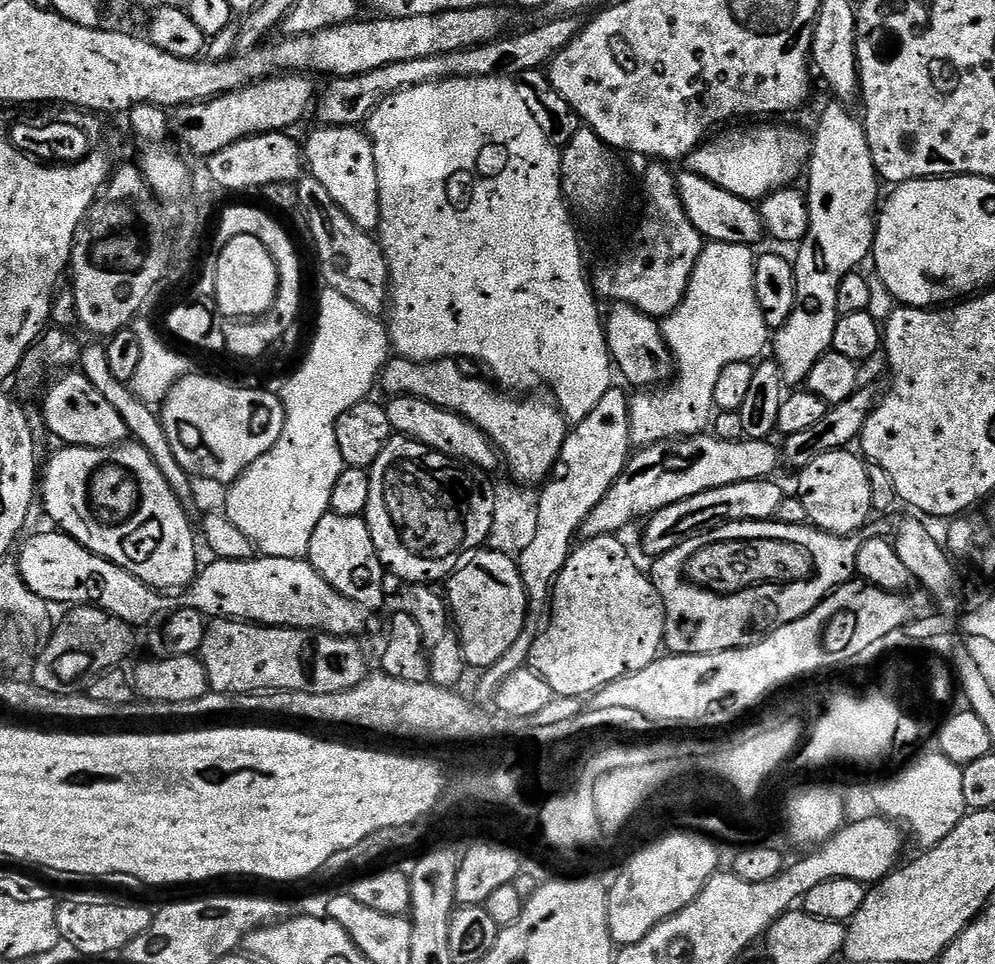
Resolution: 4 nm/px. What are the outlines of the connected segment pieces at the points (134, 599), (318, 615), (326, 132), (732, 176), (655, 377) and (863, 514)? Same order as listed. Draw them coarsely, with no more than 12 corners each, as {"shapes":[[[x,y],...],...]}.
{"shapes":[[[63,532],[19,545],[49,605],[92,605],[136,630],[173,607]],[[213,559],[183,603],[355,637],[369,609],[307,559]],[[317,127],[303,141],[311,179],[364,232],[380,226],[367,131]],[[776,122],[713,135],[687,171],[753,202],[789,187],[810,140]],[[630,304],[604,320],[617,373],[636,390],[671,381],[659,319]],[[852,450],[799,469],[800,501],[822,532],[855,536],[873,515]]]}

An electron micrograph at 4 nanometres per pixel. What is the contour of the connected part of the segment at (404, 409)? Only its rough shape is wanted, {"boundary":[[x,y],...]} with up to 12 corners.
{"boundary":[[416,396],[387,401],[397,437],[492,470],[492,441]]}

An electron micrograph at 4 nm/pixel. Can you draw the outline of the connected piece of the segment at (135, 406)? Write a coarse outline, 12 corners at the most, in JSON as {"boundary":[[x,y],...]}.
{"boundary":[[100,342],[80,349],[79,371],[118,410],[178,499],[193,481],[178,466],[157,409],[114,378]]}

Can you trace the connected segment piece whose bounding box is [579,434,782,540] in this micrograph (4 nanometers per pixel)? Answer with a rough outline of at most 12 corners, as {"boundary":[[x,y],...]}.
{"boundary":[[712,434],[641,447],[584,540],[718,486],[775,477],[765,440]]}

